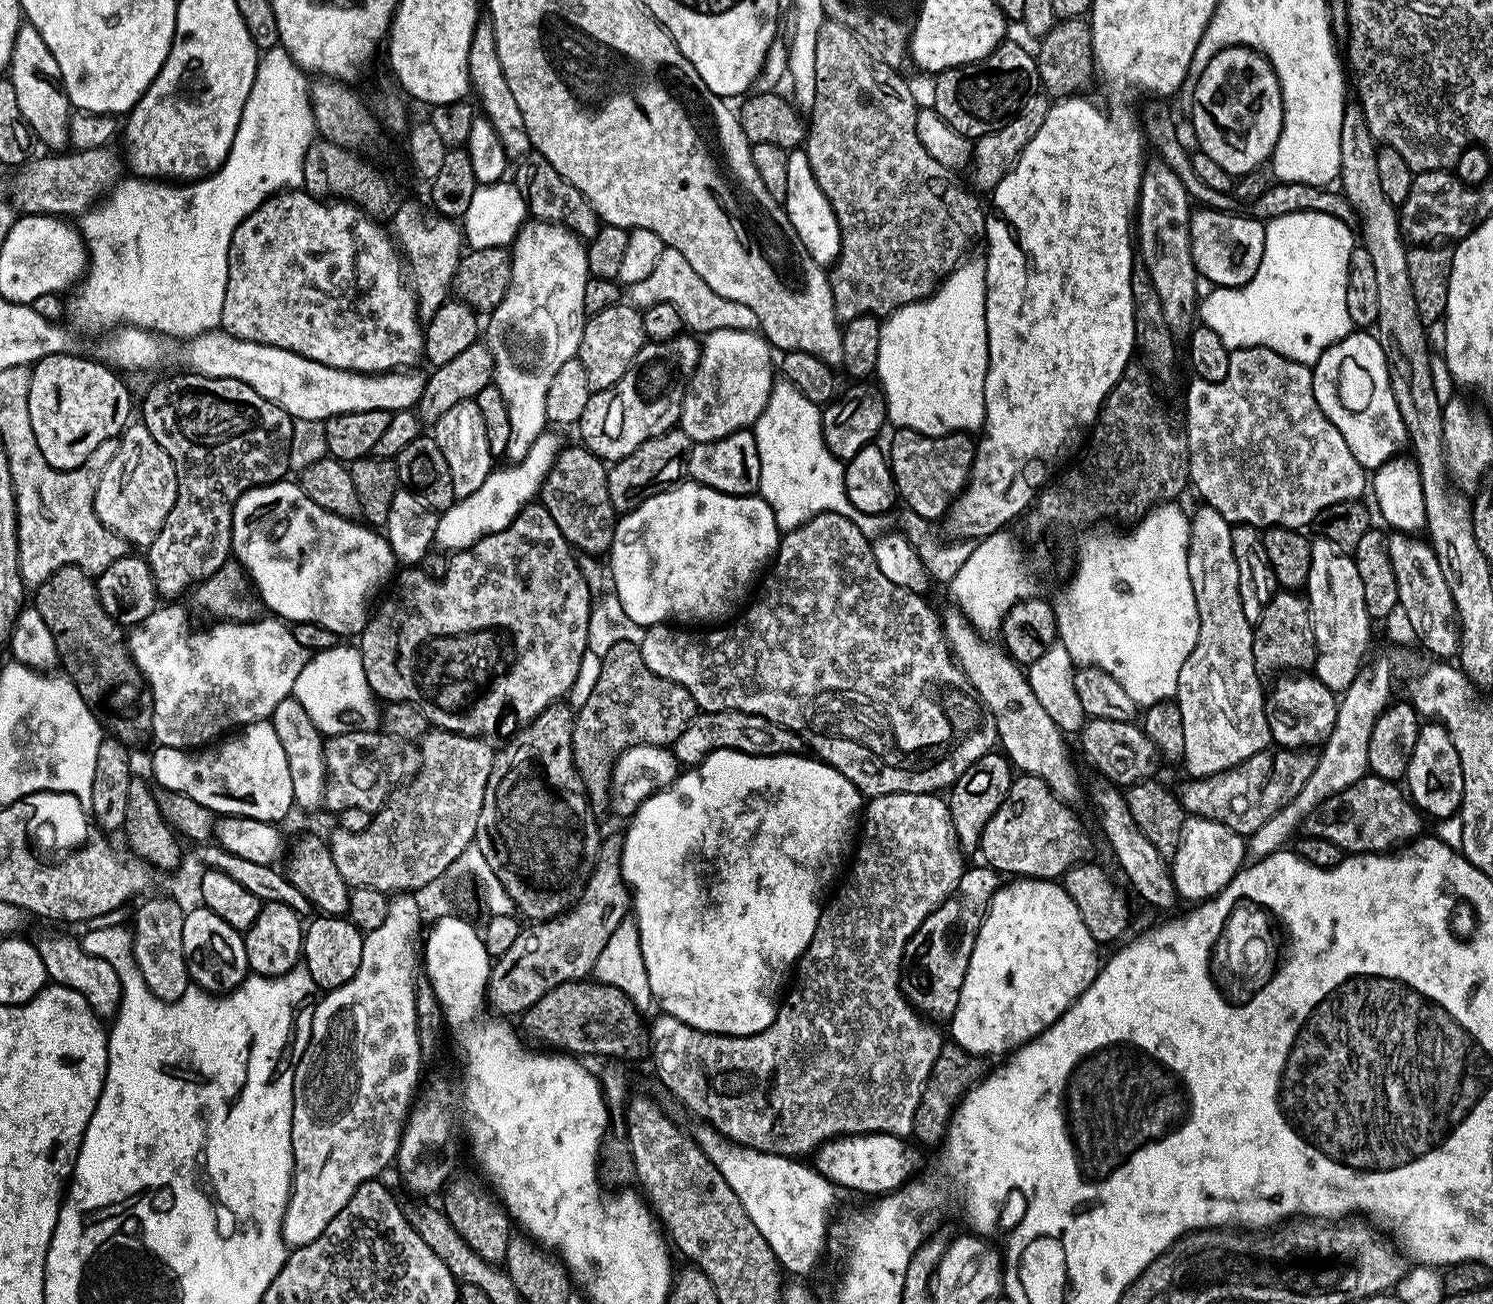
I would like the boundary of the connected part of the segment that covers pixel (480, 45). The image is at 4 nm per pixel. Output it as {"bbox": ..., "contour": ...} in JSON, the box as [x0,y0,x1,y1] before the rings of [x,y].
{"bbox":[468,22,533,162],"contour":[[[480,22],[476,25],[474,38],[470,46],[468,59],[468,78],[471,91],[480,99],[479,107],[484,107],[483,115],[494,126],[498,138],[502,142],[502,150],[509,161],[519,162],[533,151],[530,134],[526,134],[526,122],[522,118],[522,110],[518,110],[518,102],[514,102],[514,94],[510,94],[510,86],[506,86],[506,74],[502,74],[502,62],[498,62],[498,46],[494,42],[494,30],[491,23]]]}

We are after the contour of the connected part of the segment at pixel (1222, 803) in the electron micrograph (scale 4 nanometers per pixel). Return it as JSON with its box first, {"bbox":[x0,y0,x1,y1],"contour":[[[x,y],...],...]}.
{"bbox":[1178,746,1317,838],"contour":[[[1269,746],[1224,772],[1185,779],[1185,784],[1178,788],[1178,799],[1188,816],[1222,822],[1247,838],[1258,830],[1258,826],[1270,822],[1270,818],[1306,786],[1310,774],[1314,774],[1316,758],[1317,753],[1306,748]]]}

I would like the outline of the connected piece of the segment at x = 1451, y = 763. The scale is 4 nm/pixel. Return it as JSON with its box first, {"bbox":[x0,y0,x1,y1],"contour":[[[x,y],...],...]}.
{"bbox":[1406,722,1463,817],"contour":[[[1439,722],[1421,723],[1418,742],[1414,742],[1414,754],[1410,754],[1406,777],[1406,792],[1412,803],[1425,817],[1455,817],[1460,810],[1463,789],[1462,762],[1458,762],[1458,750],[1454,750],[1450,734]]]}

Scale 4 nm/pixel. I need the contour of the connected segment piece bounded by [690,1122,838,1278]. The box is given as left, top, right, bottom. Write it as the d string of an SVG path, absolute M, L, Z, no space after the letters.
M697 1123L696 1129L691 1129L690 1135L696 1145L718 1166L718 1174L730 1182L730 1190L738 1194L738 1202L742 1202L742 1210L750 1214L750 1222L758 1226L758 1234L766 1238L766 1246L774 1250L776 1261L785 1273L795 1274L797 1277L807 1277L807 1272L816 1268L820 1255L824 1252L824 1239L828 1236L828 1215L836 1204L838 1188L835 1184L817 1172L811 1163L801 1162L790 1156L779 1156L773 1152L759 1152L753 1148L746 1148L743 1144L733 1144L725 1136L720 1135L711 1124Z

